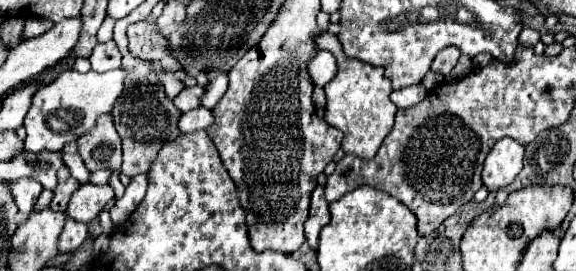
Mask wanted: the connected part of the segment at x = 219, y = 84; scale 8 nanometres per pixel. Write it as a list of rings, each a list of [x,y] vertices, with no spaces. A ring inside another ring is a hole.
[[[217,75],[205,89],[203,97],[201,97],[201,107],[205,109],[213,109],[219,99],[223,97],[223,93],[227,91],[227,75]]]

